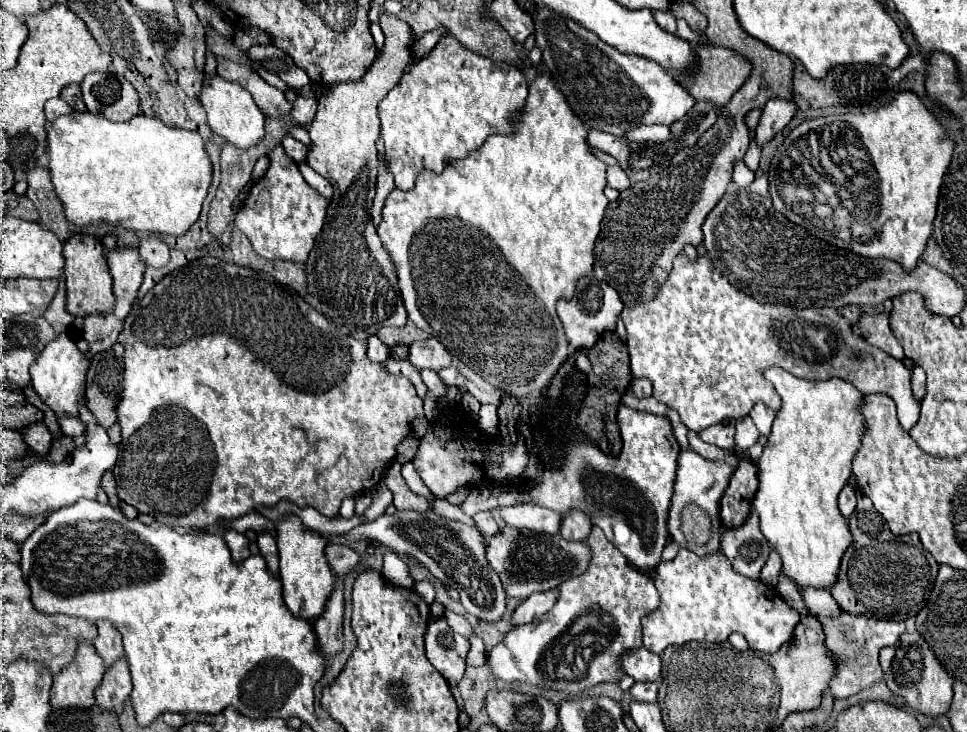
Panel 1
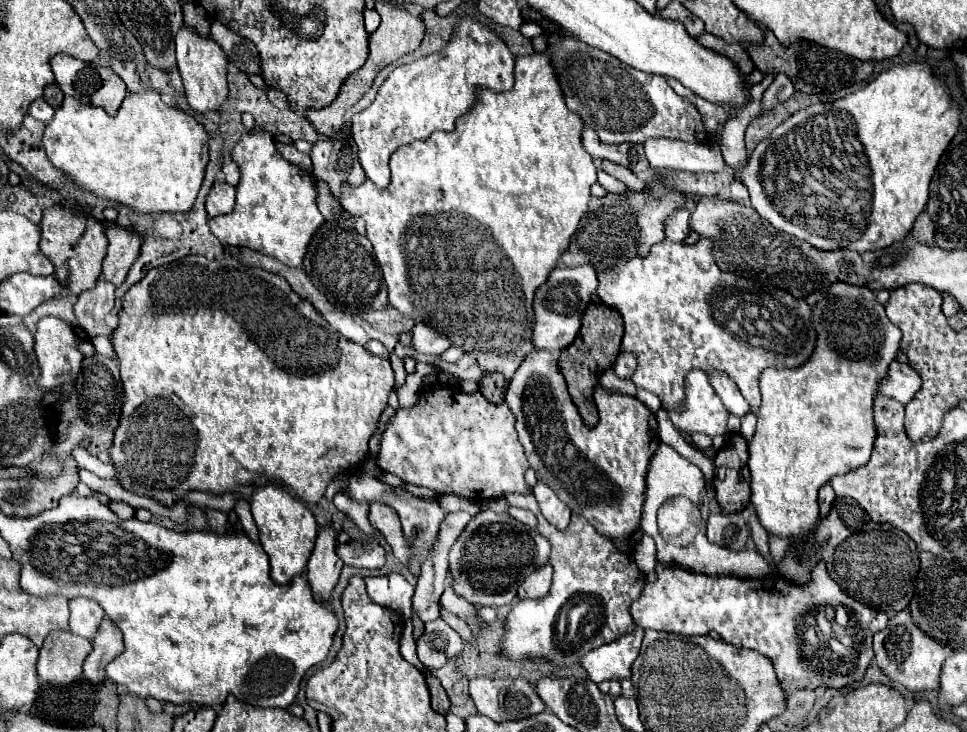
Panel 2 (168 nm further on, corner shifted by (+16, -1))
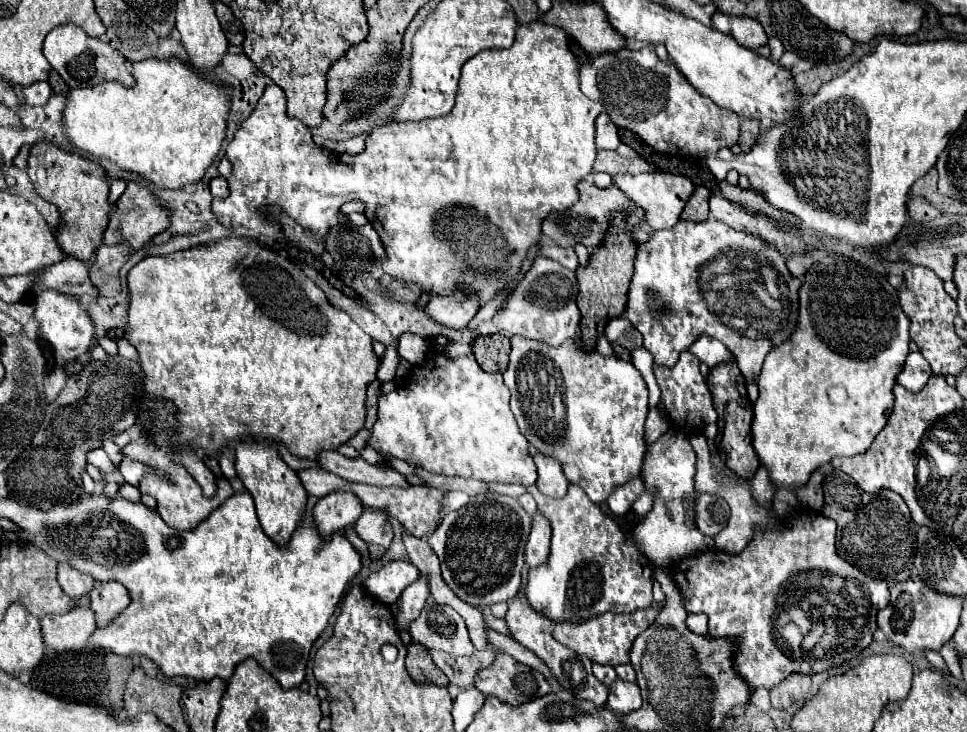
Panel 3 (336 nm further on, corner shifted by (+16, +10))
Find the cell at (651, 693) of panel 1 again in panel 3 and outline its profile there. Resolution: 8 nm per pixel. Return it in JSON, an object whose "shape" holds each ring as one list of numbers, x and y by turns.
{"shape":[[594,665,594,675,598,681,602,681,608,687,616,681,616,671,610,665]]}

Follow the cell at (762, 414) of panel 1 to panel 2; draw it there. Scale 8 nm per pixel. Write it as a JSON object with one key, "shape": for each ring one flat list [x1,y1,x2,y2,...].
{"shape":[[710,372,708,380,728,412,732,412,736,416,744,416,750,410,748,402,740,394,740,388,736,388,736,384,732,380,728,380,728,376,724,376,724,372]]}

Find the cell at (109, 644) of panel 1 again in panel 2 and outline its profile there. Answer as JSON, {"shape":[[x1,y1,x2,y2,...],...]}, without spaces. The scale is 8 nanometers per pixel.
{"shape":[[76,598,68,600,68,606,70,606,70,630,78,636,94,640,98,624,104,618,104,610,100,608,100,604,96,604,96,600]]}

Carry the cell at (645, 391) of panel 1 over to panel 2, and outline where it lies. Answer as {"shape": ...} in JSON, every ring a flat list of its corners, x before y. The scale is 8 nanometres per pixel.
{"shape":[[622,350,612,368,620,378,630,378,634,374,634,370,636,370,636,356,632,356,632,352]]}

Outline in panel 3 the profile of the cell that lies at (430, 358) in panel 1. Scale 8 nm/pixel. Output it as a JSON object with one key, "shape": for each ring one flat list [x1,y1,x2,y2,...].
{"shape":[[456,293,452,297,430,297,426,305,426,315,444,327,450,329,464,329,468,321,478,311,478,297,464,297,462,293]]}

